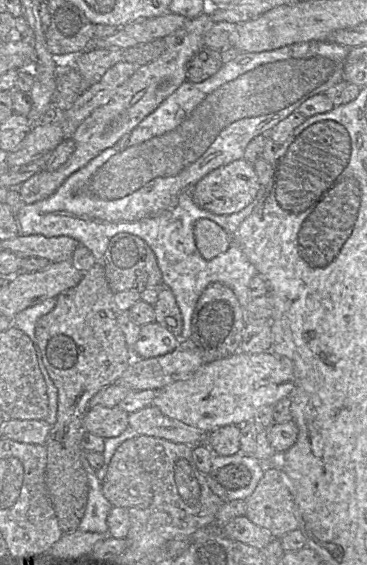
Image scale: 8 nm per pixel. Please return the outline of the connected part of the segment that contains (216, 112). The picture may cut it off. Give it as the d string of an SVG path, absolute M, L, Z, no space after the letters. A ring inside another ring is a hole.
M308 41L259 53L239 53L207 80L200 83L183 82L133 130L70 175L51 196L25 204L16 216L20 234L71 237L88 248L98 262L101 262L109 241L116 234L126 232L140 237L156 255L162 282L170 287L175 296L183 320L180 339L190 338L192 317L198 298L213 282L220 282L231 288L240 305L245 308L253 299L248 286L257 274L256 268L234 242L226 252L211 260L205 260L196 247L193 229L197 220L208 219L233 236L261 199L256 197L237 213L216 215L196 205L193 200L195 186L213 170L242 159L252 139L269 133L307 99L324 94L342 82L348 52L348 47L339 44Z

